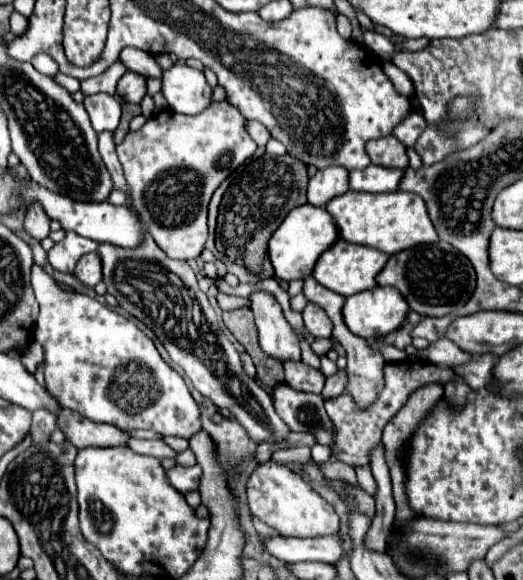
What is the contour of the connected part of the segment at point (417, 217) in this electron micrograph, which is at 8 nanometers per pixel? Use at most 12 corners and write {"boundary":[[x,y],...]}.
{"boundary":[[348,191],[344,241],[388,255],[438,241],[420,195]]}

